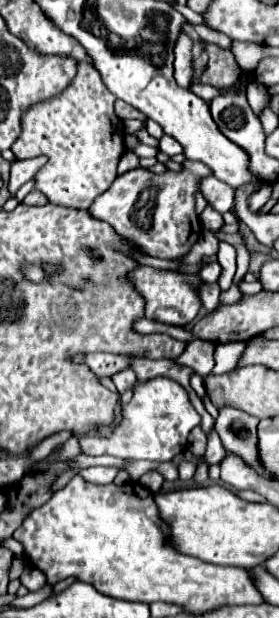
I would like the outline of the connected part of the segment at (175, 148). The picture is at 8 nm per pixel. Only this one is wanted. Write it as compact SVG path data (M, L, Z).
M164 134L162 138L160 138L158 148L160 148L160 152L164 152L164 154L168 154L168 156L176 156L176 154L182 154L183 152L182 146L167 134Z

